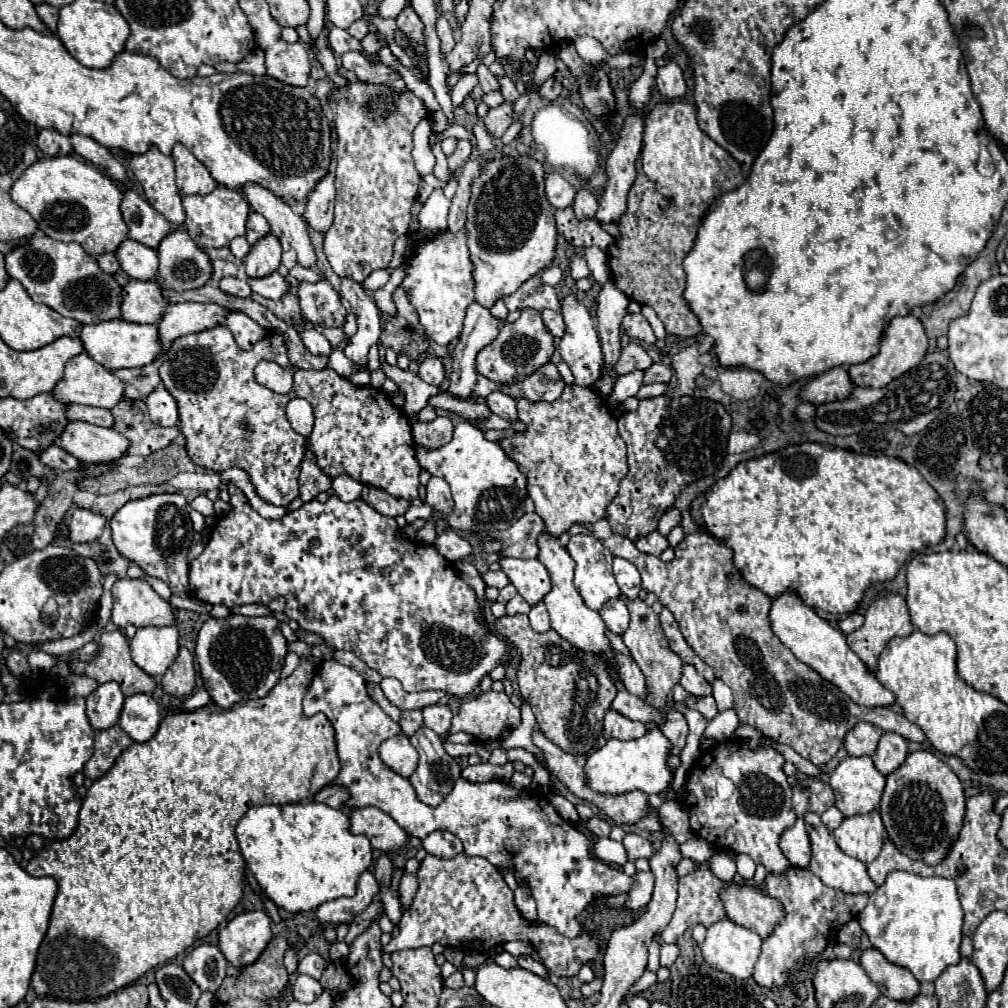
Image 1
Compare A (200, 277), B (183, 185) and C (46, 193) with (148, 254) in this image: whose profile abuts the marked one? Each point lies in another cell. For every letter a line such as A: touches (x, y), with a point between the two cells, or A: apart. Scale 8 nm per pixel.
A: touches (157, 264)
B: apart
C: touches (119, 244)

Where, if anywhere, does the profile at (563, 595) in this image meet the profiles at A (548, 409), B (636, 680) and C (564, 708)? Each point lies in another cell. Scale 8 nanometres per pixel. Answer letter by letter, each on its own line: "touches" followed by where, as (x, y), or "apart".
A: touches (552, 534)
B: touches (616, 659)
C: touches (578, 648)

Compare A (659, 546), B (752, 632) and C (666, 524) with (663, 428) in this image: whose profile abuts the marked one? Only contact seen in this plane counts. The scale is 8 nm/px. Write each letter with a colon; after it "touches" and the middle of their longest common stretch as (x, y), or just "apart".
A: touches (645, 534)
B: touches (624, 536)
C: touches (660, 515)

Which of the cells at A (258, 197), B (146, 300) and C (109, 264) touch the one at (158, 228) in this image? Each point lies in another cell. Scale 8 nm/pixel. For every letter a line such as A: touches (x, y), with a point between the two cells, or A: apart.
A: apart
B: apart
C: apart

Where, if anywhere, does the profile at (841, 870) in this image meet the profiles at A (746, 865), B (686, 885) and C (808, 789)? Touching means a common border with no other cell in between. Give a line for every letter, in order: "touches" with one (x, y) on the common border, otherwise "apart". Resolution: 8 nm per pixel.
A: apart
B: apart
C: touches (812, 812)

